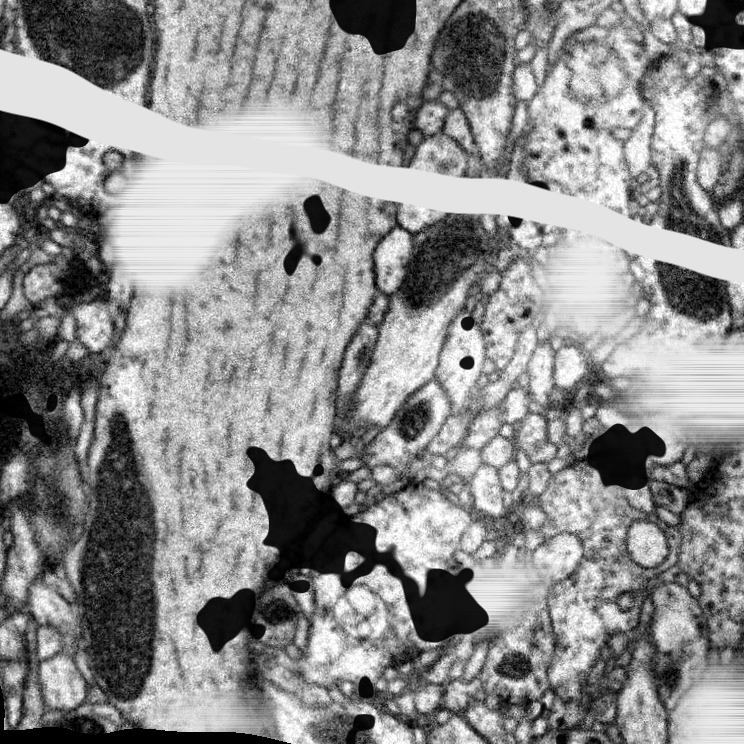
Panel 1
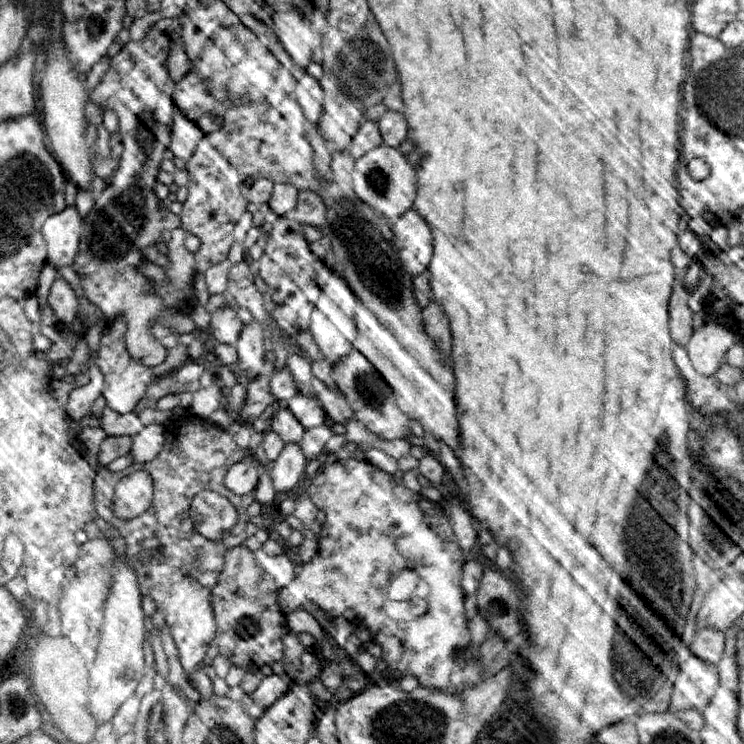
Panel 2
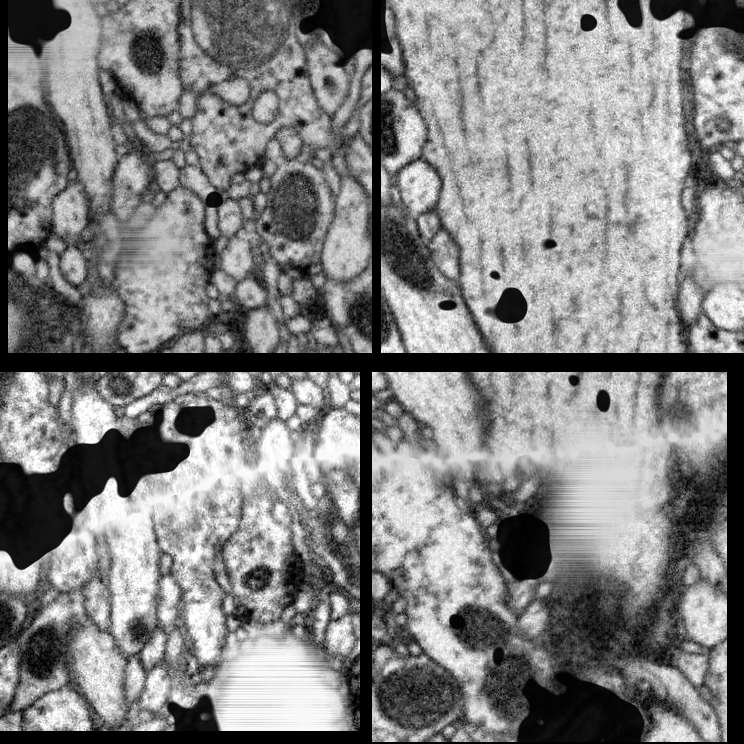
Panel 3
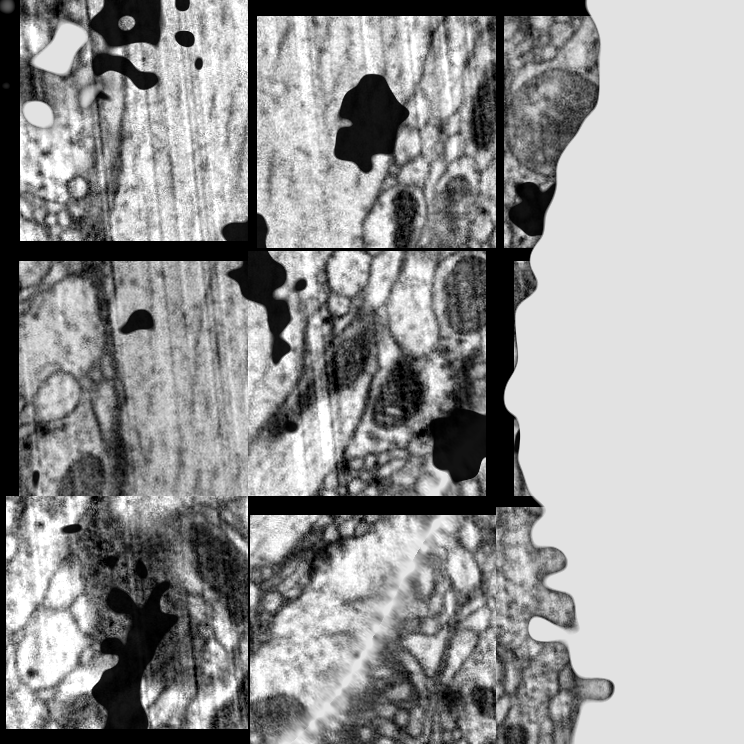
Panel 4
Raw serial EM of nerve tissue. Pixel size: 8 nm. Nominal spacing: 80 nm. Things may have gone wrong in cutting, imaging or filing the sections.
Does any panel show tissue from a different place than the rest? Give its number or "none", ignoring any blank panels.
none

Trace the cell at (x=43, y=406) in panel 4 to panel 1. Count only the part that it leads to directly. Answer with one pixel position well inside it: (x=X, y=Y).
(x=95, y=328)

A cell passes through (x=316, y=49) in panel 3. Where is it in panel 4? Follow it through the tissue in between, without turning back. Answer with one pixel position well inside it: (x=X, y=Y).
(x=410, y=323)

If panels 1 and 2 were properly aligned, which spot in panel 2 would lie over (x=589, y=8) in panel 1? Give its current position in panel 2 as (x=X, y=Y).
(x=248, y=2)

